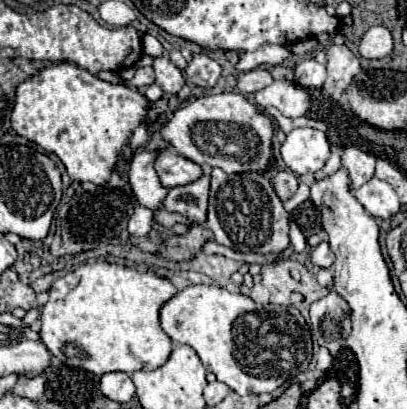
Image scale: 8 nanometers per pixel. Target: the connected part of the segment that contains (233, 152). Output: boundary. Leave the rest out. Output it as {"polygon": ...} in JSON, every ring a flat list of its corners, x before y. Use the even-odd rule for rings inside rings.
{"polygon":[[238,92,202,96,176,110,162,128,162,138,178,154,200,166,218,166,228,174,258,172,266,174,272,158,274,120,264,114,252,100]]}

